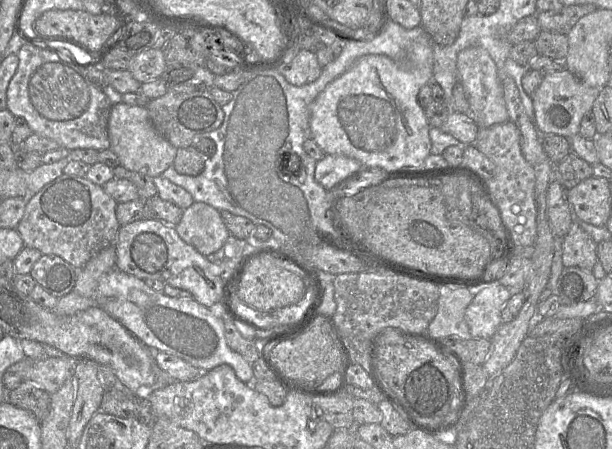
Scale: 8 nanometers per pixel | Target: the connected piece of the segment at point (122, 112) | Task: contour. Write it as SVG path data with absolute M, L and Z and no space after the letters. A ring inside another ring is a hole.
M124 102L113 105L109 114L108 134L110 149L117 155L119 164L130 171L155 178L173 165L177 148L156 131L144 106Z

